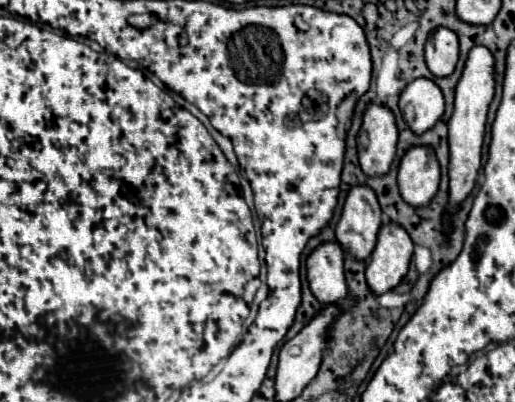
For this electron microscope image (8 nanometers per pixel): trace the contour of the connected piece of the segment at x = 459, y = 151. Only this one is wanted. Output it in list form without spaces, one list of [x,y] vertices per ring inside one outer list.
[[[473,47],[473,51],[469,51],[467,55],[465,69],[455,87],[455,111],[449,119],[449,151],[451,151],[449,205],[453,211],[471,193],[475,185],[477,171],[481,167],[481,145],[483,145],[483,133],[485,133],[485,119],[487,119],[487,109],[493,101],[493,93],[495,93],[493,53],[487,47]]]

